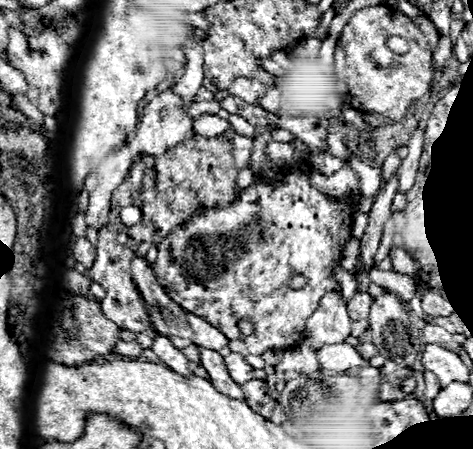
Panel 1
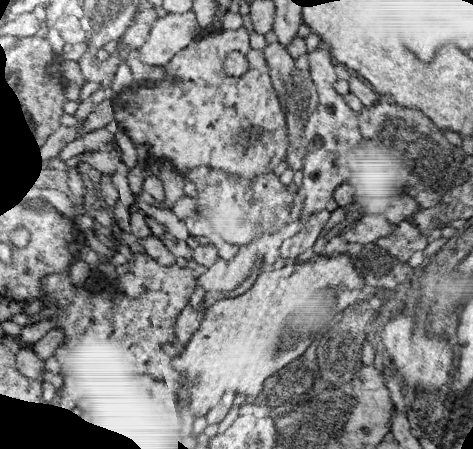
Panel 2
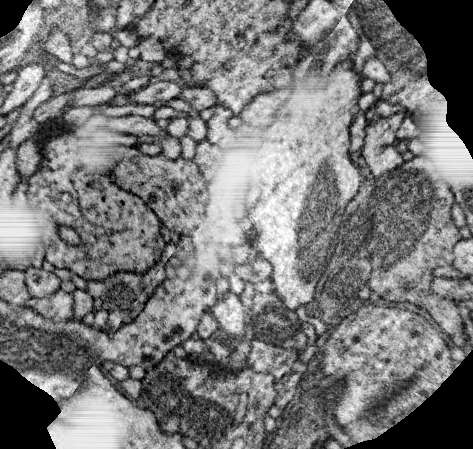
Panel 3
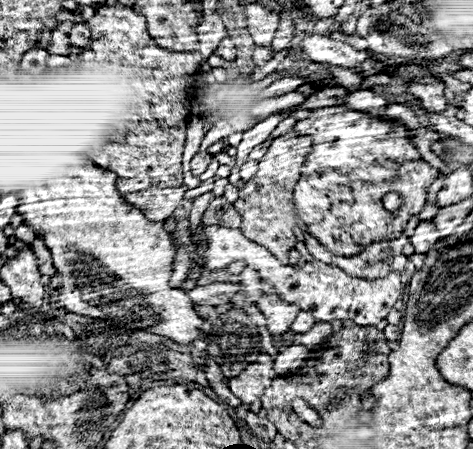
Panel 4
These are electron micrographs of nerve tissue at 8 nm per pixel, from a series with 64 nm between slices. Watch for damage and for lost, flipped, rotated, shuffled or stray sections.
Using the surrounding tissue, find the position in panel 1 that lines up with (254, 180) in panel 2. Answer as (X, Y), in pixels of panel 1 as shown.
(175, 226)

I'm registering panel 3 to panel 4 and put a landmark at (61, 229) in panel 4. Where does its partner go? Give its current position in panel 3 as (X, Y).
(335, 116)

